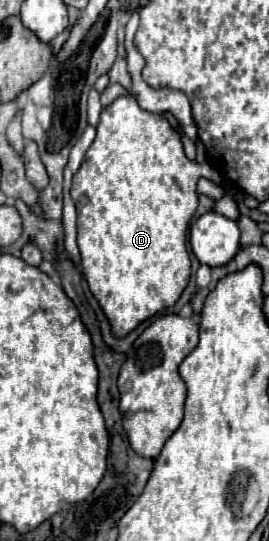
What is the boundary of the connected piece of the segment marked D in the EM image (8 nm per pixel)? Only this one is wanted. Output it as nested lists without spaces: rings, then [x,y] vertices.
[[[133,94],[119,96],[103,108],[97,138],[73,176],[71,198],[77,206],[81,268],[89,290],[109,318],[115,336],[127,336],[143,320],[173,306],[189,284],[191,262],[187,254],[187,230],[197,210],[197,182],[204,177],[219,186],[224,184],[213,167],[212,172],[205,170],[206,165],[191,162],[185,156],[181,132],[175,130],[165,116],[141,110]]]

